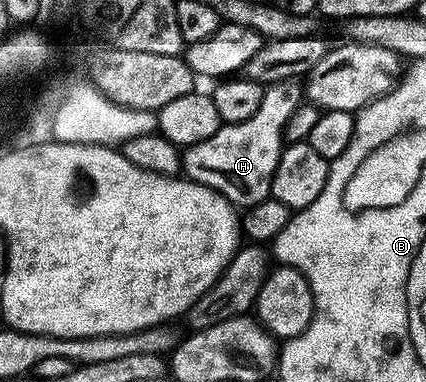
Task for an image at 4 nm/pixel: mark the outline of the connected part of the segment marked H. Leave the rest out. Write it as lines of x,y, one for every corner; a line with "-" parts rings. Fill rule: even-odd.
268,85
259,110
255,110
247,122
222,124
211,138
190,144
180,153
180,167
184,175
215,190
241,210
254,208
259,202
270,199
275,166
283,147
283,127
298,107
299,101
293,97
289,86

